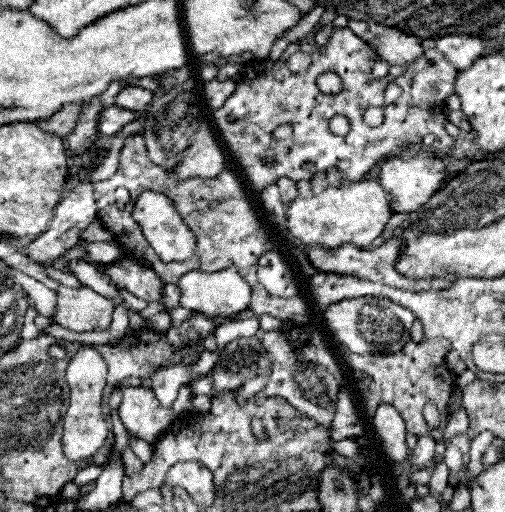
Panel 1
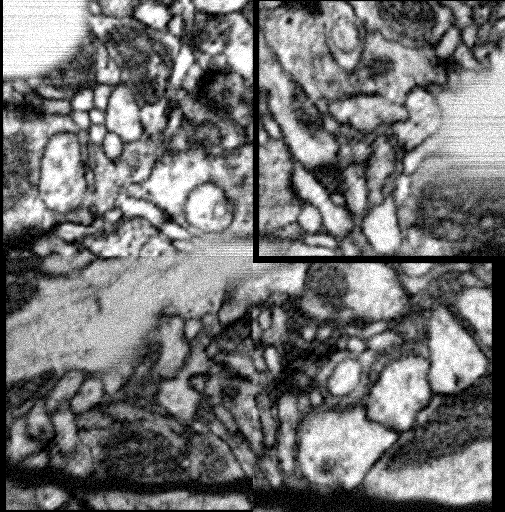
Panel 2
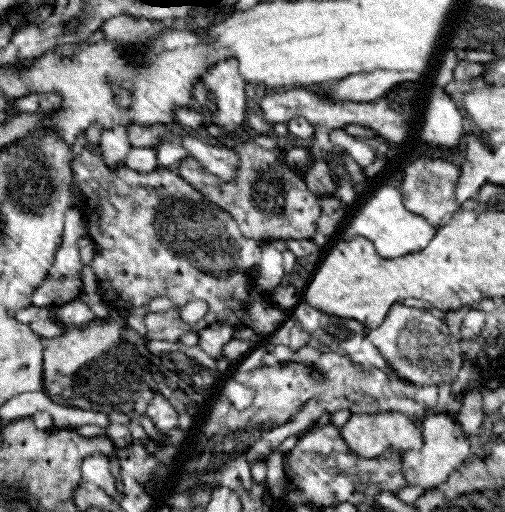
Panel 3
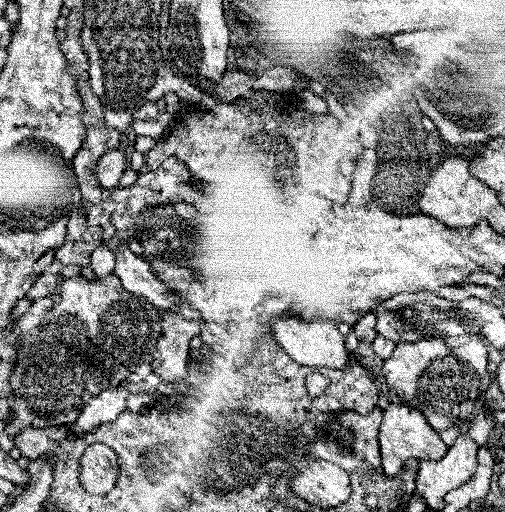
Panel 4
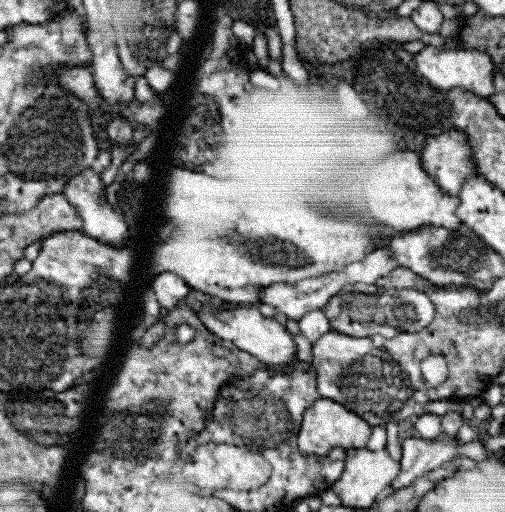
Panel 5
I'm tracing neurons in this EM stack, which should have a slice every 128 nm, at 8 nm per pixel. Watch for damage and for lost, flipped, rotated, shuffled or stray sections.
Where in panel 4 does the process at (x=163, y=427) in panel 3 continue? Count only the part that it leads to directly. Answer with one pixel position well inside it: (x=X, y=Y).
(x=171, y=360)

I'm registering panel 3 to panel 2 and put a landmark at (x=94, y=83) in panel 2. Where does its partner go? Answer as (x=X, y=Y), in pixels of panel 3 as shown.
(x=137, y=400)

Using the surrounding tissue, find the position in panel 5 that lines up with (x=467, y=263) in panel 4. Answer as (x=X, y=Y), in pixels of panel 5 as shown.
(x=401, y=252)

